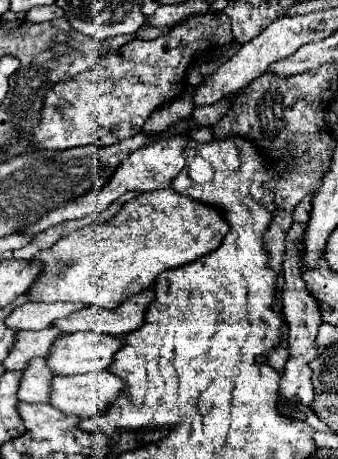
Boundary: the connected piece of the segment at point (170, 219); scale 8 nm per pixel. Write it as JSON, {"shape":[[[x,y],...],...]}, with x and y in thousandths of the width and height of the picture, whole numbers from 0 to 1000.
{"shape":[[[462,414],[444,423],[420,423],[385,440],[373,440],[355,462],[302,488],[272,488],[260,497],[225,501],[207,514],[183,519],[142,545],[118,545],[95,571],[124,584],[112,606],[89,623],[89,658],[237,658],[237,662],[284,662],[302,671],[343,671],[361,654],[385,649],[402,636],[444,627],[462,601],[491,584],[527,584],[562,575],[615,549],[639,545],[657,519],[675,505],[675,484],[657,466],[580,440],[568,431],[515,423],[509,414]]]}

